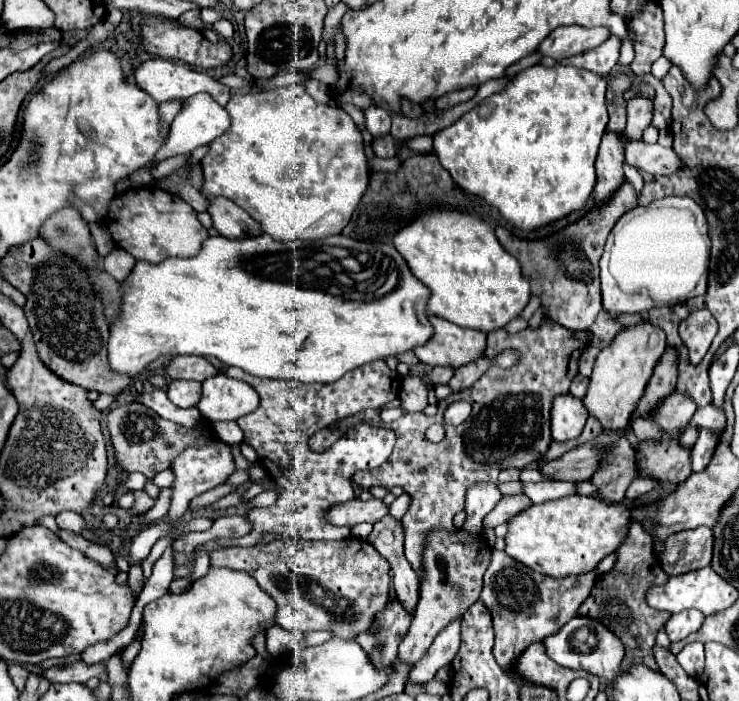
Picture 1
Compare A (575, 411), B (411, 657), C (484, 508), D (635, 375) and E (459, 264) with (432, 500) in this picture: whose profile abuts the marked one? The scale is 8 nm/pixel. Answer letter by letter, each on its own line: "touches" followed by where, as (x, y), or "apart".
A: touches (549, 414)
B: touches (426, 544)
C: touches (473, 485)
D: touches (613, 339)
E: touches (494, 330)

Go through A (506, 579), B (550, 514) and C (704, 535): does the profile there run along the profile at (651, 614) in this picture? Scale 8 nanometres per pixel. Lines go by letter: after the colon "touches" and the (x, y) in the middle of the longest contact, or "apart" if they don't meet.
A: touches (586, 597)
B: touches (624, 540)
C: touches (661, 567)

